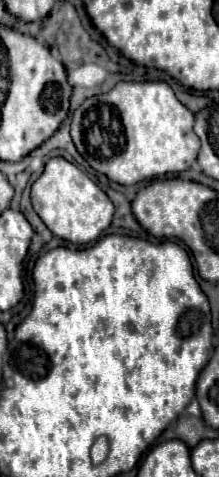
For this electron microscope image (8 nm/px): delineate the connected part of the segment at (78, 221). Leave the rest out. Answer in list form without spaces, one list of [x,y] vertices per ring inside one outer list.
[[[52,157],[44,173],[32,185],[32,207],[44,225],[60,239],[72,245],[94,243],[112,223],[114,205],[102,189],[98,189],[76,165],[62,157]]]

